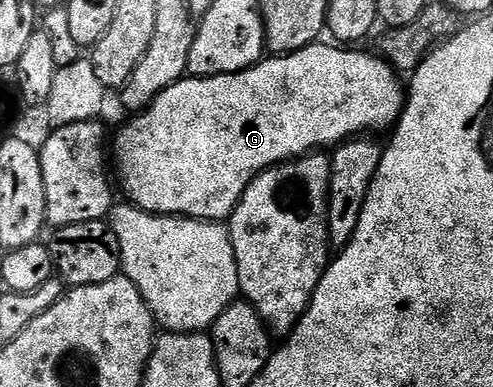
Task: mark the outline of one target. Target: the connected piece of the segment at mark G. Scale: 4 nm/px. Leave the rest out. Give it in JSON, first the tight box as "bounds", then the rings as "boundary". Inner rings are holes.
{"bounds":[112,41,407,221],"boundary":[[[319,41],[317,43],[310,43],[304,49],[299,51],[293,51],[290,55],[280,55],[277,57],[263,58],[262,62],[256,64],[255,67],[249,67],[247,71],[237,71],[231,75],[207,75],[205,77],[183,77],[178,83],[174,83],[168,89],[164,89],[164,93],[160,93],[160,97],[156,97],[156,101],[152,101],[152,105],[146,108],[145,111],[135,114],[131,123],[126,123],[122,127],[122,132],[118,136],[113,136],[112,139],[112,163],[118,166],[118,175],[122,178],[122,187],[126,190],[126,195],[131,204],[135,207],[139,207],[142,211],[150,211],[153,215],[181,215],[183,217],[189,217],[192,219],[205,219],[207,221],[226,221],[229,220],[230,214],[236,209],[236,205],[240,201],[242,194],[248,189],[248,185],[253,179],[262,171],[267,171],[269,167],[274,167],[278,163],[286,163],[289,159],[297,159],[299,155],[308,155],[317,152],[319,149],[333,149],[338,146],[339,143],[346,142],[347,139],[355,137],[365,136],[367,133],[378,133],[374,131],[386,131],[389,132],[391,128],[397,124],[398,119],[402,115],[402,109],[406,105],[407,92],[404,90],[403,80],[400,78],[399,72],[387,63],[380,54],[373,53],[369,55],[366,51],[358,51],[362,49],[347,49],[342,45],[333,45],[329,47],[325,41]]]}

